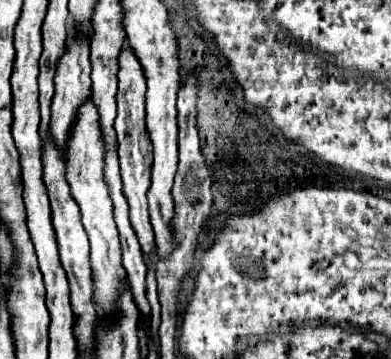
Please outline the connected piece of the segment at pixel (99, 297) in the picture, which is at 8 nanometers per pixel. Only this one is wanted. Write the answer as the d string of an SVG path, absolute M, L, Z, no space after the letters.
M92 100L86 102L78 112L78 120L74 124L72 138L66 146L66 158L68 158L66 180L70 184L72 198L80 206L82 224L84 224L84 230L90 238L94 300L106 314L114 314L114 300L120 294L120 280L126 276L126 270L122 268L118 230L116 230L114 218L112 218L112 200L108 196L108 186L106 186L104 176L102 176L102 168L104 168L102 140L100 140L100 128L98 128L98 112L96 112Z

